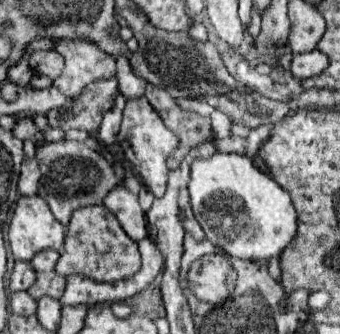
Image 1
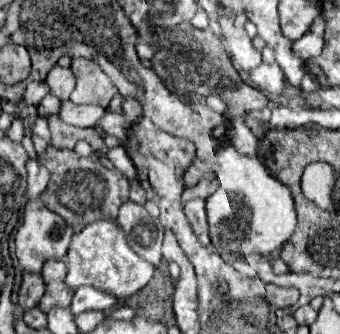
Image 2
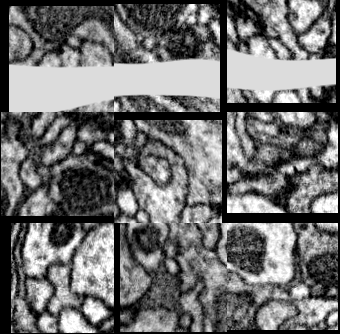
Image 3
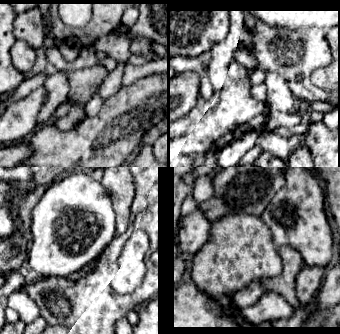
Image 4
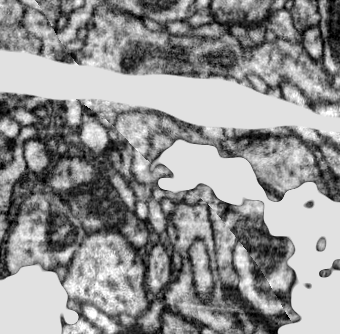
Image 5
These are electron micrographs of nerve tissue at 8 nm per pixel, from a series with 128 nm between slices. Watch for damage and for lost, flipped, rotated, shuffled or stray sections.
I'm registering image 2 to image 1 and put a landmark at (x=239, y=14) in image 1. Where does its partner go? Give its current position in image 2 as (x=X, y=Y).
(x=233, y=3)

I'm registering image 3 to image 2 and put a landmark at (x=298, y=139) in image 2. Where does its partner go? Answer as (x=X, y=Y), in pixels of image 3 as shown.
(x=302, y=163)

